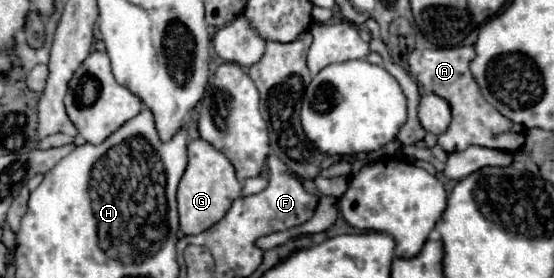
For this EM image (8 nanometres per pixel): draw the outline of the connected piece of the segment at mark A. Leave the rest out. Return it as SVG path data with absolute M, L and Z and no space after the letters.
M452 47L452 49L414 49L410 53L410 71L424 85L426 91L436 93L438 97L446 99L452 109L452 123L446 133L438 137L438 145L442 145L448 153L464 151L470 145L500 149L500 151L520 151L526 139L526 129L522 125L512 123L510 119L502 117L480 93L478 83L470 73L470 61L476 57L474 47Z

